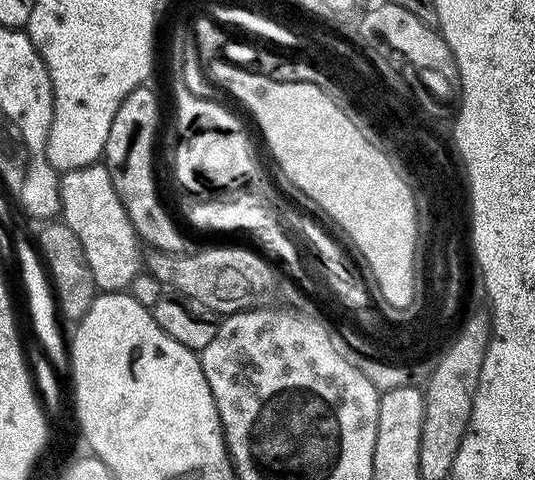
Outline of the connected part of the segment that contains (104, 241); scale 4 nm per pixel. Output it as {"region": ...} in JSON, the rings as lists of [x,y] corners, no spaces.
{"region":[[[103,162],[61,174],[60,210],[62,222],[74,229],[74,237],[82,244],[82,253],[86,253],[97,288],[104,293],[120,293],[131,288],[134,277],[142,271],[142,240],[136,234]]]}

